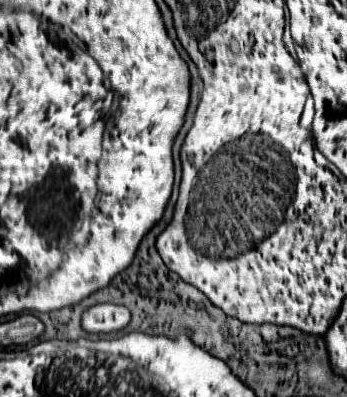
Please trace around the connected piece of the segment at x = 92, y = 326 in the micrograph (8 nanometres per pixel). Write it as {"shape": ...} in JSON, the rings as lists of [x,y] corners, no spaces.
{"shape":[[[98,303],[82,313],[80,327],[86,333],[114,333],[122,331],[130,323],[130,319],[132,315],[124,305]]]}

